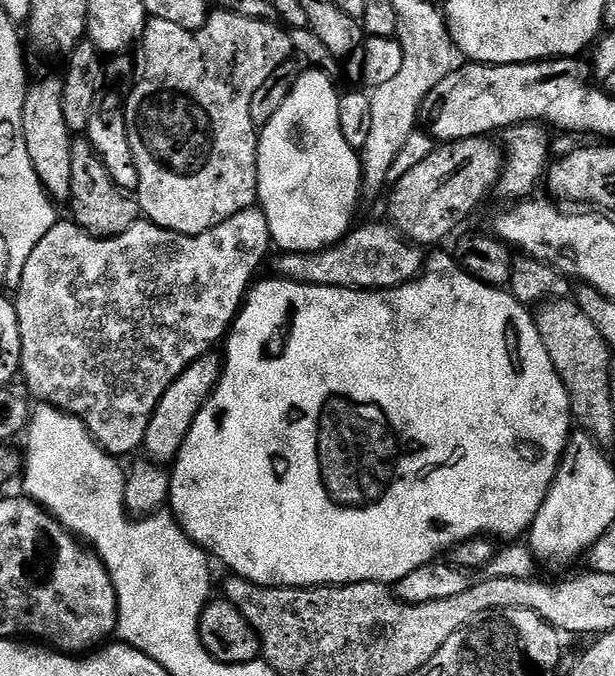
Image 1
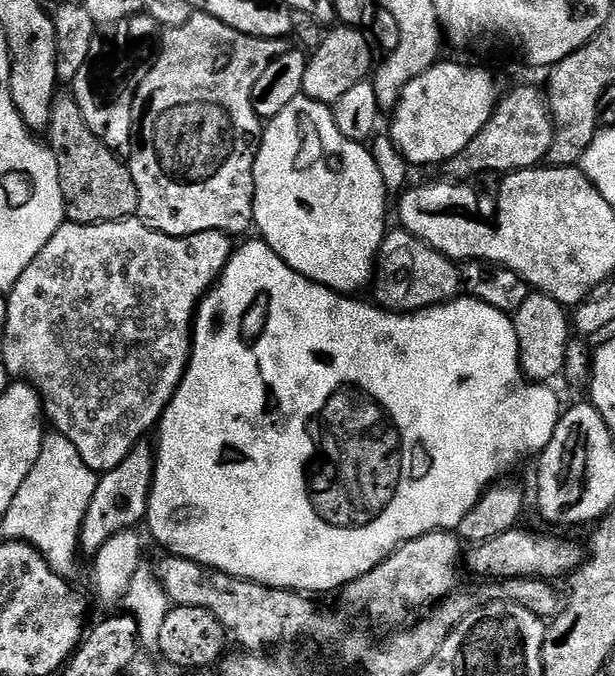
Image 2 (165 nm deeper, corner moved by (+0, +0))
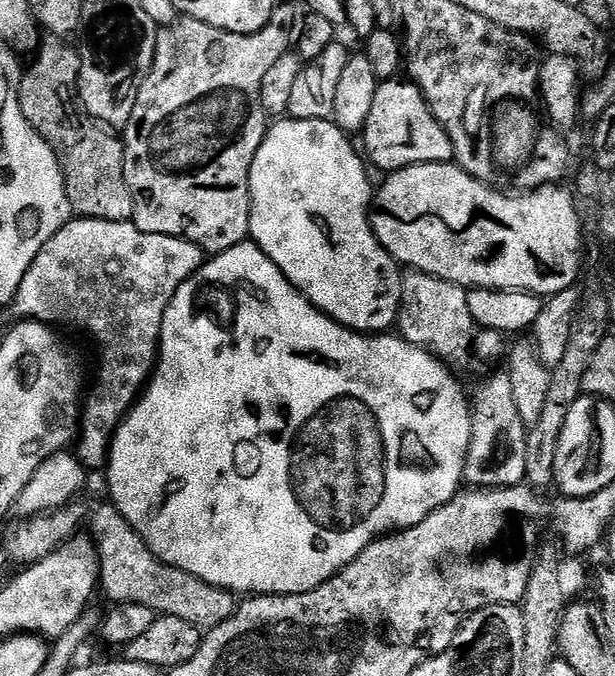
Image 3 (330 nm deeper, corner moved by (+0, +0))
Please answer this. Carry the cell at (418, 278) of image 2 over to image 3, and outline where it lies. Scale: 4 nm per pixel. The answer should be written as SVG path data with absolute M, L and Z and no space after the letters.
M415 270L405 271L403 277L399 335L414 346L431 352L449 366L466 363L468 355L473 355L474 341L478 335L474 318L470 318L470 306L466 303L468 289Z

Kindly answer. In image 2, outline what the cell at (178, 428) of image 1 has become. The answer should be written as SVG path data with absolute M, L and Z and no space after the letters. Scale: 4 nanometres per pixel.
M141 442L134 446L134 450L130 450L130 454L117 468L103 473L97 479L94 498L90 500L90 510L86 512L84 525L80 531L80 548L83 551L95 554L120 531L135 529L145 523L152 493L152 477L155 474L156 461L153 445Z

